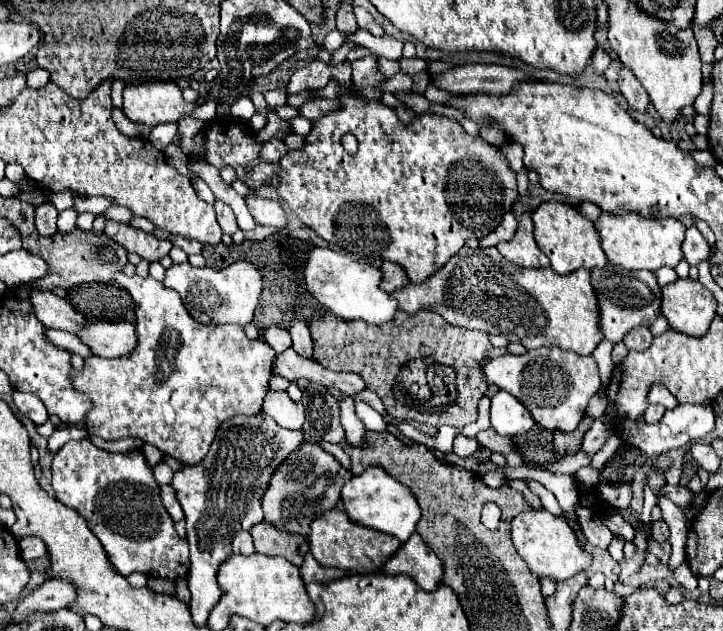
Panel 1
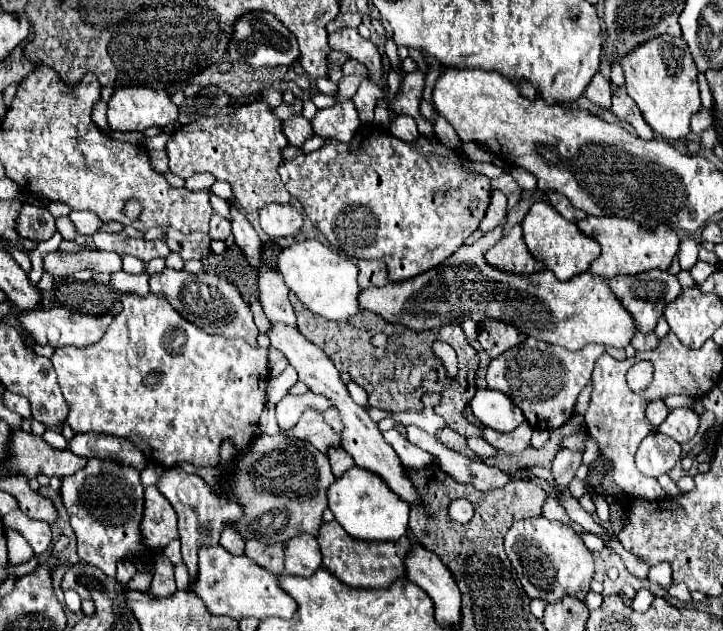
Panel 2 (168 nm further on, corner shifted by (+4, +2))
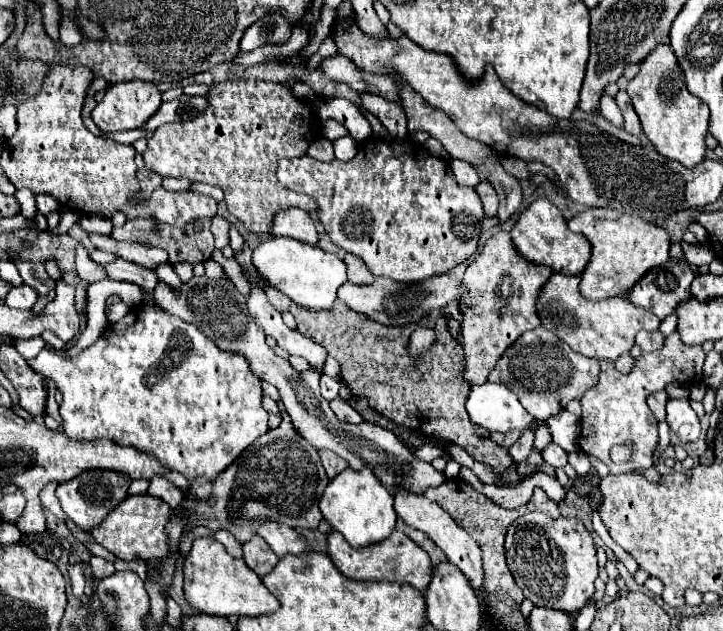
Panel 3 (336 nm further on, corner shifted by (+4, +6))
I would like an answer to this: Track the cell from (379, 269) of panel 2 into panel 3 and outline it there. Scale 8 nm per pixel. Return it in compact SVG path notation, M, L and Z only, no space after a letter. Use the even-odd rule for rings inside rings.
M347 253L343 261L345 261L345 265L347 265L347 279L349 279L349 281L359 283L359 285L365 285L365 283L369 283L369 281L375 279L375 277L369 273L369 269L365 267L365 263L363 263L359 257L355 257L353 253Z

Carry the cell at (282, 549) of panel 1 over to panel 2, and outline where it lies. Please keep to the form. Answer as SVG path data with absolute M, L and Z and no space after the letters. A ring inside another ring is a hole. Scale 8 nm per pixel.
M249 539L245 545L245 555L253 559L257 565L281 575L283 573L283 561L285 561L285 547L275 545L263 545L257 539Z

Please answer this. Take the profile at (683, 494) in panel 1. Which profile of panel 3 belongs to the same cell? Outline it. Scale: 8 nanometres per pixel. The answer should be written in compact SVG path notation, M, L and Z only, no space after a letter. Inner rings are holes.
M671 333L665 339L665 347L655 353L643 353L641 359L637 359L633 371L629 375L623 375L615 369L611 361L601 361L601 377L599 383L585 391L581 397L581 435L579 435L579 449L587 455L597 457L603 461L611 473L625 473L631 469L649 469L653 465L653 453L659 443L659 433L653 413L645 403L647 395L653 391L665 389L667 383L679 381L685 385L701 383L703 381L703 361L705 353L701 345L687 347L681 339L679 333ZM631 443L633 453L631 459L615 465L611 461L611 447Z

